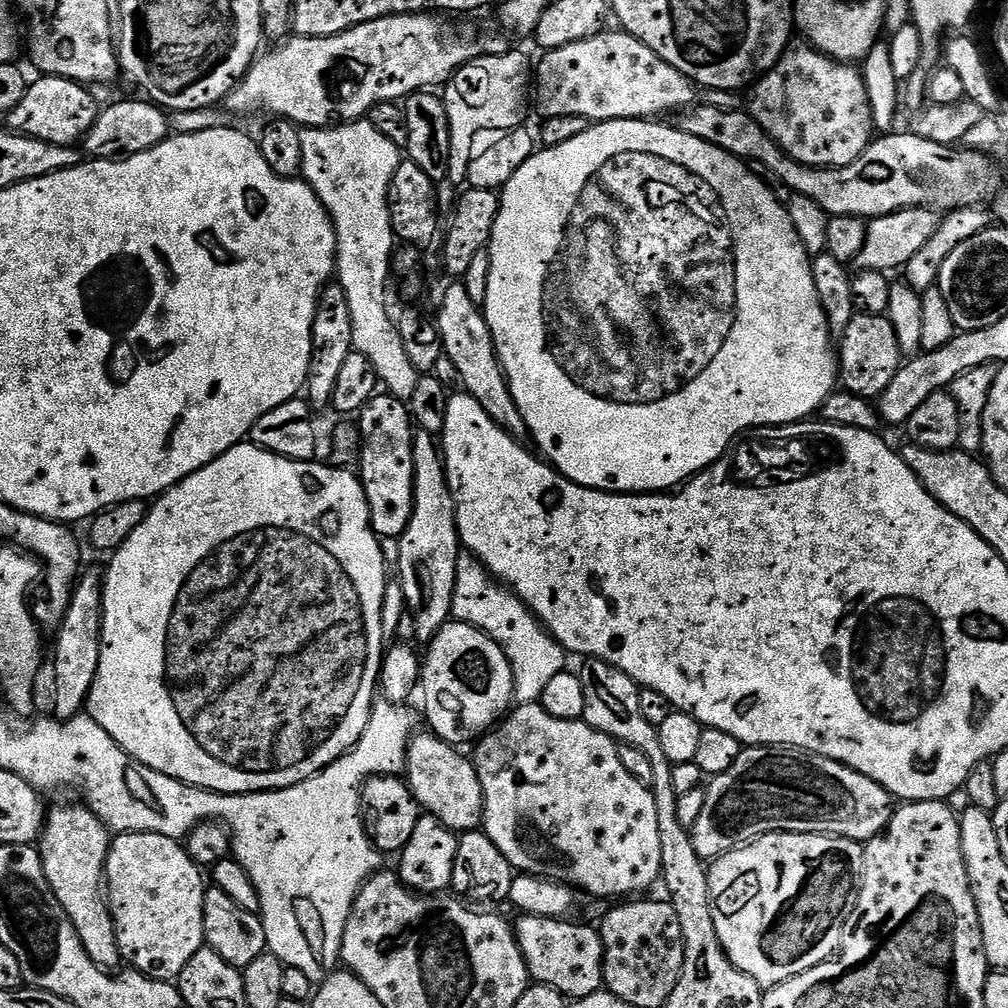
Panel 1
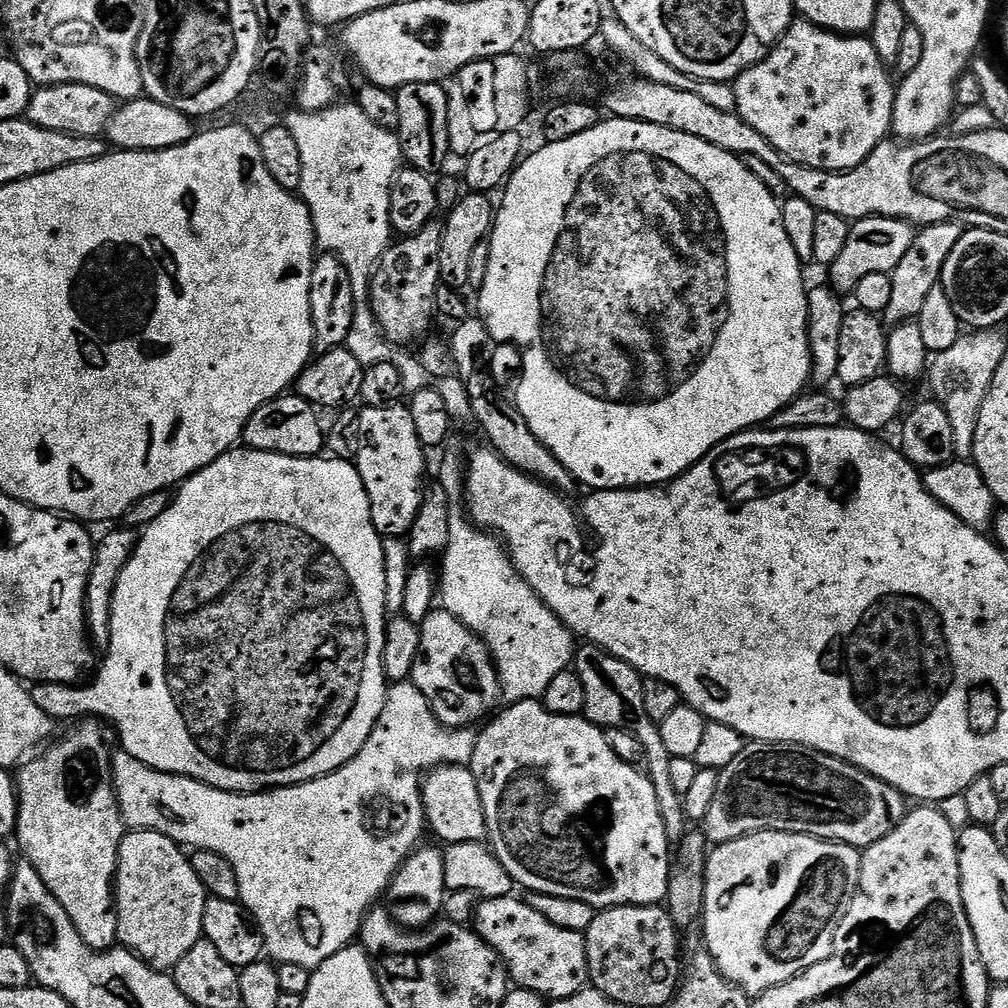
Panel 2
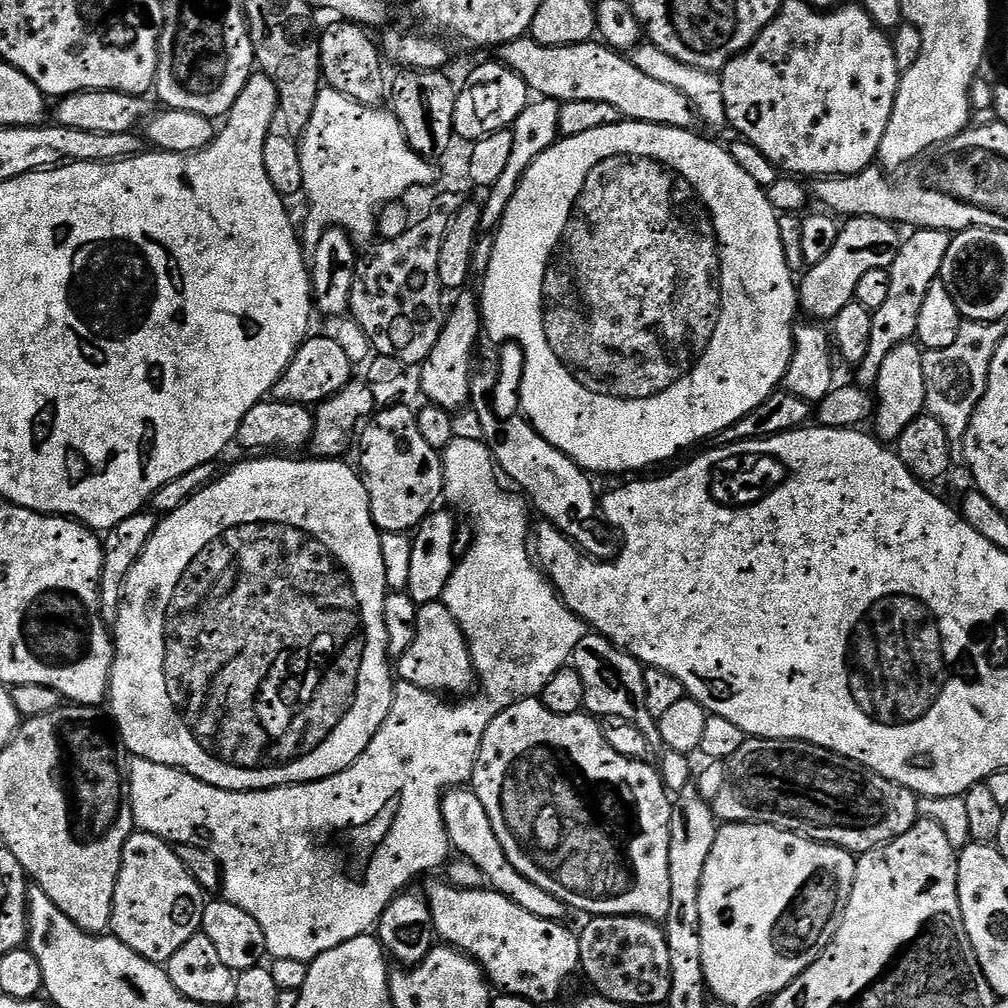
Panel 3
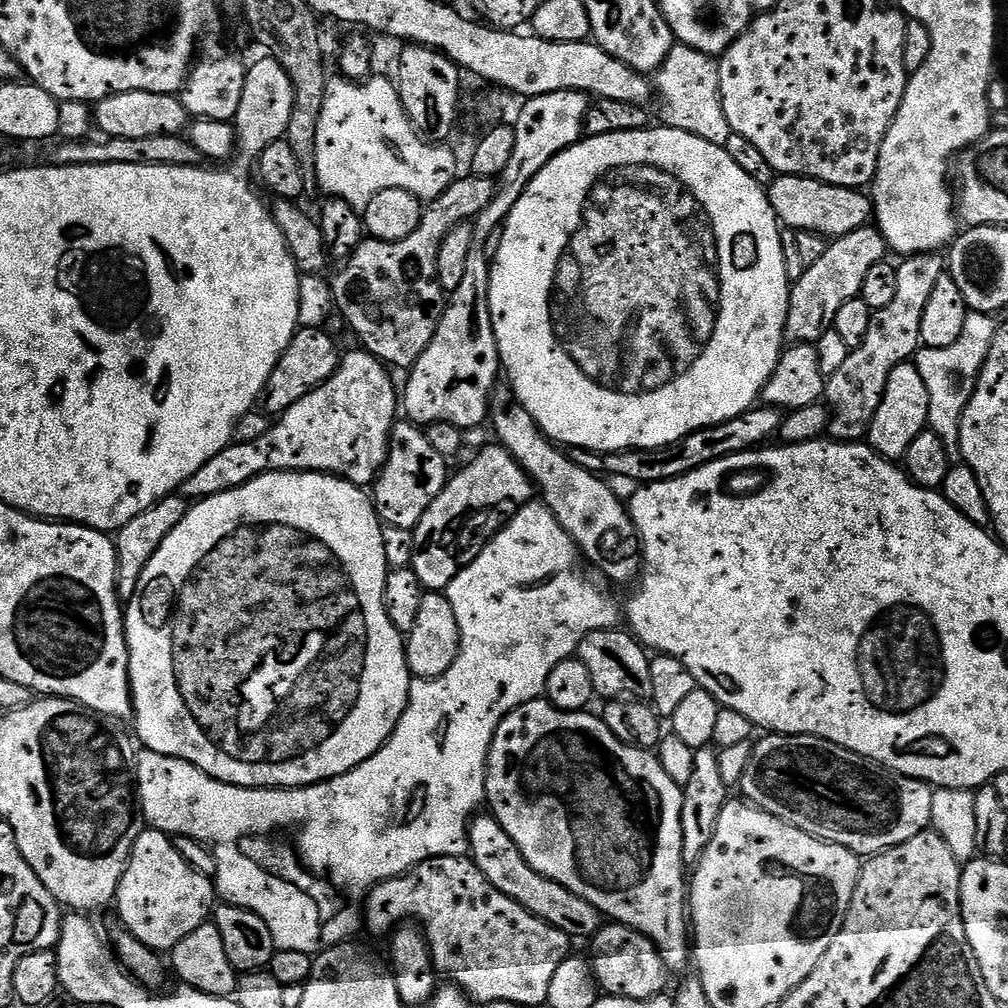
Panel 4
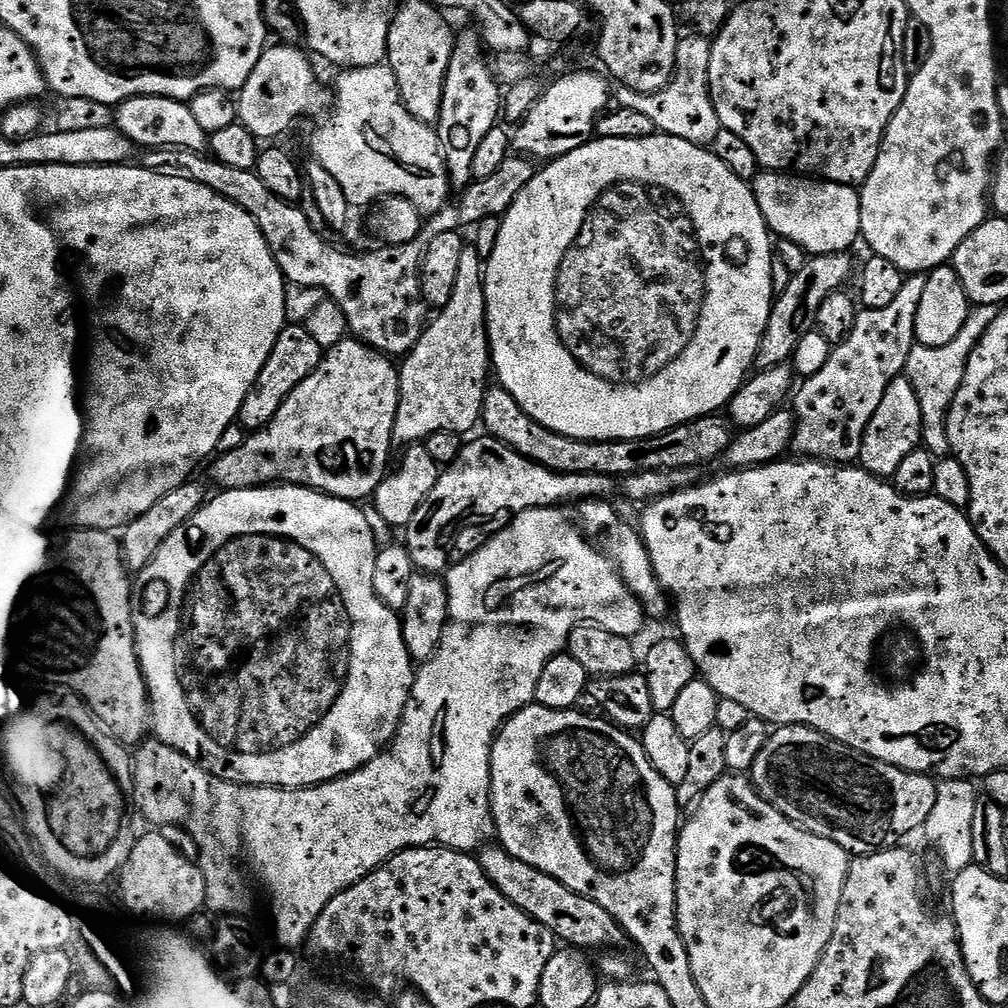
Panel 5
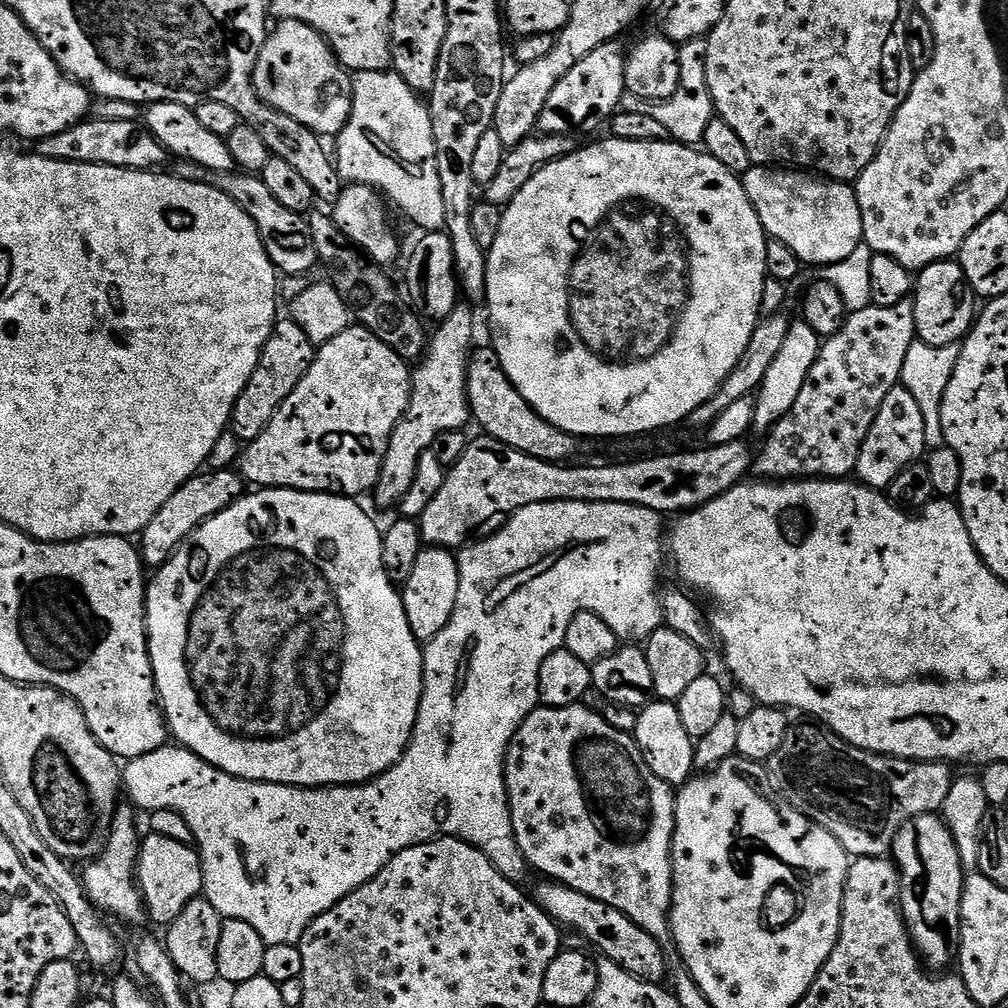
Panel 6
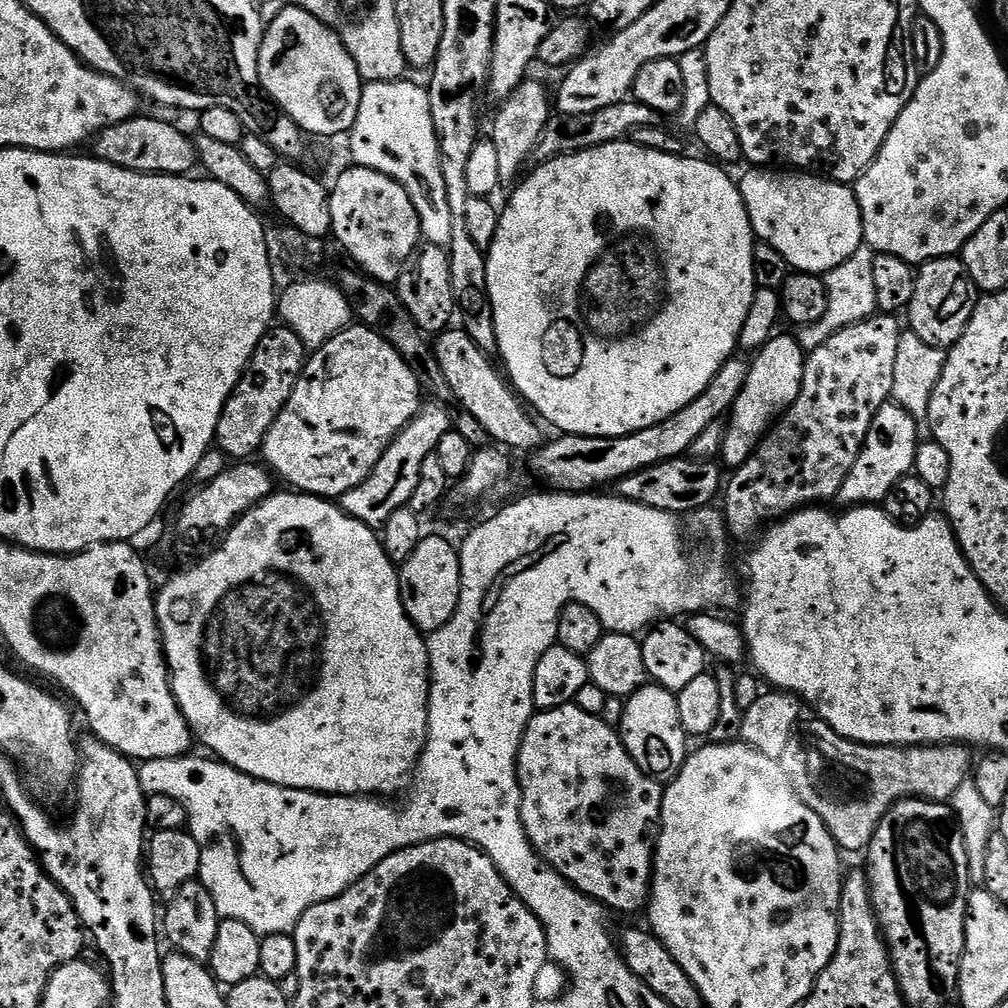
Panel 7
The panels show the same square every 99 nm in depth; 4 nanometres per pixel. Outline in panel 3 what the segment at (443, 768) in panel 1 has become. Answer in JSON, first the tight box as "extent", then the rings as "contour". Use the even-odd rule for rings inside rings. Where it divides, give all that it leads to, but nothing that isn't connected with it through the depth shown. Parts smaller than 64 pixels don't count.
{"extent":[444,786,566,920],"contour":[[[461,786],[453,788],[445,795],[444,805],[444,823],[448,826],[448,842],[453,849],[456,848],[461,857],[474,863],[478,870],[484,875],[485,881],[495,891],[501,892],[506,898],[510,898],[522,910],[530,910],[538,918],[547,920],[565,919],[566,905],[554,898],[554,894],[546,894],[542,886],[534,886],[530,878],[526,878],[514,866],[510,864],[510,858],[506,856],[506,850],[502,850],[502,842],[498,842],[498,834],[494,834],[494,826],[490,826],[490,818],[486,814],[486,806],[478,802],[475,792],[471,787]]]}

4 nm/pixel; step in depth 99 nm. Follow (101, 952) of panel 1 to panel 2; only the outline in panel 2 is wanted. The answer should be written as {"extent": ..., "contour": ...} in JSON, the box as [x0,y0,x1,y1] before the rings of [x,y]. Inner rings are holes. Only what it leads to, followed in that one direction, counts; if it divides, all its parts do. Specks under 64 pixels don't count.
{"extent":[14,718,126,952],"contour":[[[84,718],[73,724],[76,725],[61,740],[53,739],[37,760],[29,759],[15,773],[18,803],[14,840],[20,843],[20,848],[24,851],[23,859],[32,864],[34,870],[38,870],[50,894],[58,898],[62,910],[66,910],[66,914],[74,922],[82,942],[86,942],[86,946],[90,946],[95,952],[106,952],[118,944],[114,877],[116,859],[120,856],[120,843],[126,835],[126,825],[124,815],[120,813],[116,786],[112,782],[114,752],[113,749],[108,749],[105,725],[96,718]]]}

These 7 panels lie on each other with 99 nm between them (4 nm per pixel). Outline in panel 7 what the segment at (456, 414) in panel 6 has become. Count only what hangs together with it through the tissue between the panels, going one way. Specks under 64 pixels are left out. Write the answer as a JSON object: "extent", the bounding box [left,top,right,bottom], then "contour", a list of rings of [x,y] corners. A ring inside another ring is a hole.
{"extent":[339,402,452,530],"contour":[[[439,402],[428,403],[392,439],[391,446],[384,451],[382,458],[378,458],[378,466],[370,470],[366,479],[354,486],[354,490],[346,490],[346,494],[339,497],[339,506],[347,516],[362,522],[370,529],[380,530],[383,529],[386,518],[394,514],[394,510],[408,505],[418,486],[422,462],[426,462],[426,458],[435,453],[438,442],[442,442],[442,434],[452,428],[449,409]]]}

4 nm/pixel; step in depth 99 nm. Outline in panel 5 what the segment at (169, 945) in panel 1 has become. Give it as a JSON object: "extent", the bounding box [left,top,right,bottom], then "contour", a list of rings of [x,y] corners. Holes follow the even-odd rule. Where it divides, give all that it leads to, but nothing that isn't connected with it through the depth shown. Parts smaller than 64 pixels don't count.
{"extent":[118,830,206,924],"contour":[[[159,830],[152,831],[145,836],[137,835],[128,849],[128,861],[118,873],[119,899],[133,917],[149,916],[168,924],[175,920],[191,921],[206,904],[204,869],[197,861],[187,860],[181,852],[174,850]]]}

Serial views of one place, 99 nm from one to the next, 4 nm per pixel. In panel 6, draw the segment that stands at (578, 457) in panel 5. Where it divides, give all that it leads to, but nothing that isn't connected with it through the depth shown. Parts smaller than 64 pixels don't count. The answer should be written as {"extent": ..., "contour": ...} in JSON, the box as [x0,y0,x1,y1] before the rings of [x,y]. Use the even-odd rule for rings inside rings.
{"extent":[468,346,581,464],"contour":[[[491,346],[477,347],[468,360],[468,407],[471,419],[480,423],[479,431],[483,435],[517,448],[530,458],[563,464],[575,461],[575,456],[580,452],[581,437],[555,428],[552,421],[544,419],[529,406],[526,398],[522,398],[522,394],[510,382],[506,370],[502,370],[502,362]]]}

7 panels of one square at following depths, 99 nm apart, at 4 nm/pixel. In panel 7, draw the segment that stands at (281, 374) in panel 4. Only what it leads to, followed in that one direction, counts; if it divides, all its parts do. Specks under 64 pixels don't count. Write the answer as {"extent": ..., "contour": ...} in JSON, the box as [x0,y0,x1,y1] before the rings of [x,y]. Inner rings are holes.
{"extent":[215,326,306,462],"contour":[[[273,326],[258,342],[252,361],[242,374],[238,386],[222,410],[222,418],[218,418],[215,447],[225,456],[236,462],[244,462],[261,451],[266,434],[270,434],[270,426],[282,414],[282,406],[290,398],[298,378],[304,372],[306,349],[302,338],[294,330],[285,326]]]}

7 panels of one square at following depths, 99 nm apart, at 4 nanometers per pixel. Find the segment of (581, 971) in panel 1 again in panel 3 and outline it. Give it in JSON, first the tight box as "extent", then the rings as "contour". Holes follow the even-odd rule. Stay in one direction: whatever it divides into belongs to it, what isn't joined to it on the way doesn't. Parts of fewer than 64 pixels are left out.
{"extent":[426,879,580,1006],"contour":[[[443,879],[436,880],[432,885],[426,889],[426,895],[428,898],[428,905],[432,910],[432,917],[434,918],[434,926],[436,927],[437,937],[445,945],[451,946],[453,948],[460,949],[461,952],[467,954],[467,956],[472,957],[481,968],[484,969],[485,976],[488,977],[489,981],[501,993],[507,994],[509,996],[524,996],[529,1002],[534,1006],[540,1006],[540,1004],[548,1004],[551,1000],[556,1000],[560,996],[560,991],[564,988],[564,983],[571,978],[572,975],[577,975],[580,966],[580,937],[575,931],[571,932],[567,928],[567,923],[561,922],[559,920],[547,920],[546,918],[538,918],[534,914],[530,914],[530,910],[522,910],[522,906],[518,906],[510,898],[506,898],[501,892],[493,890],[491,887],[483,886],[474,889],[462,889],[455,885],[445,882]]]}

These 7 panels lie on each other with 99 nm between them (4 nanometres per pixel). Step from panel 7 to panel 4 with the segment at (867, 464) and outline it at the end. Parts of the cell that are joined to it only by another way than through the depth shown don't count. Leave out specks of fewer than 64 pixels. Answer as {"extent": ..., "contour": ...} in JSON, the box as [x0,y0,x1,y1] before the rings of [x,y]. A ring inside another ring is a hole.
{"extent":[867,363,930,461],"contour":[[[915,363],[894,366],[894,370],[890,370],[882,402],[868,426],[867,443],[885,460],[903,461],[906,450],[910,448],[910,442],[914,442],[914,438],[928,428],[929,410],[930,394],[926,394],[926,382],[922,382],[922,374],[918,374]]]}

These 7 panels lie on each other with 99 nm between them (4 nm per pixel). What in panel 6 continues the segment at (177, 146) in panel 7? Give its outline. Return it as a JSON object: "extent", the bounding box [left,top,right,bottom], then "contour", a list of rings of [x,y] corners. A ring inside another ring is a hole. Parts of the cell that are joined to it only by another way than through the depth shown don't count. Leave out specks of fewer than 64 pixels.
{"extent":[39,118,166,172],"contour":[[[85,118],[72,128],[62,130],[50,138],[39,141],[39,155],[51,160],[65,160],[79,164],[101,164],[127,168],[129,172],[146,172],[159,169],[166,160],[164,147],[150,134],[143,123],[132,120],[92,120]]]}

